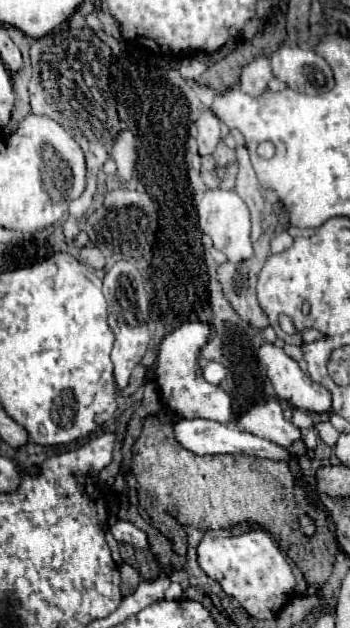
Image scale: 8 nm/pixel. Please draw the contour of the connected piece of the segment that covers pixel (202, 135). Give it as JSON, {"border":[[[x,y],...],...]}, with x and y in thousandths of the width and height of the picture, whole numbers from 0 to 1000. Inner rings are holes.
{"border":[[[591,172],[586,178],[569,182],[563,188],[563,229],[569,229],[569,245],[586,248],[586,245],[603,245],[620,232],[626,225],[626,201],[631,201],[631,191],[614,185],[614,178],[603,172]]]}

